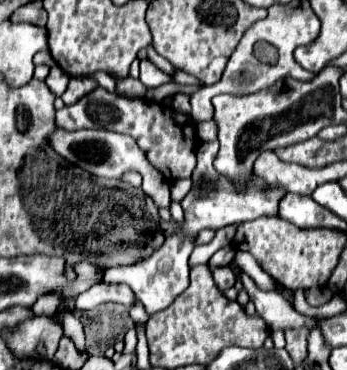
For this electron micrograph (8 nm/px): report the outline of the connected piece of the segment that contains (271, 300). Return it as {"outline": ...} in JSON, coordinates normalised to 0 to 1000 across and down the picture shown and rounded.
{"outline":[[[695,743],[700,754],[700,776],[712,781],[723,814],[735,819],[741,846],[769,868],[769,878],[798,895],[821,895],[821,889],[867,889],[867,884],[902,884],[902,857],[885,857],[862,841],[850,841],[804,792],[793,786],[752,786],[741,781],[741,770],[729,765],[729,754],[718,743]]]}

